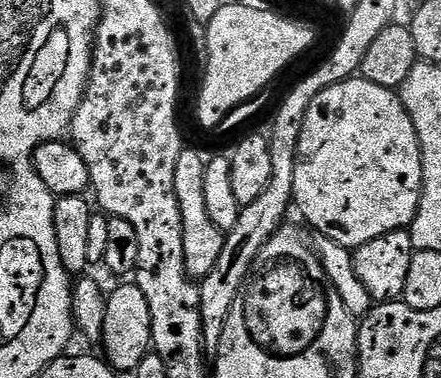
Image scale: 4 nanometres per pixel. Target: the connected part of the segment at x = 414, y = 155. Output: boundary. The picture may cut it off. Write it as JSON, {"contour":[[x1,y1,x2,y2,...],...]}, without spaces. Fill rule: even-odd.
{"contour":[[351,78,328,86,328,90,320,90,312,98,298,143,294,204,318,236,327,236,351,250,359,248,372,242,372,238,409,229,421,197,422,151,416,126,412,126,412,118,395,89]]}

